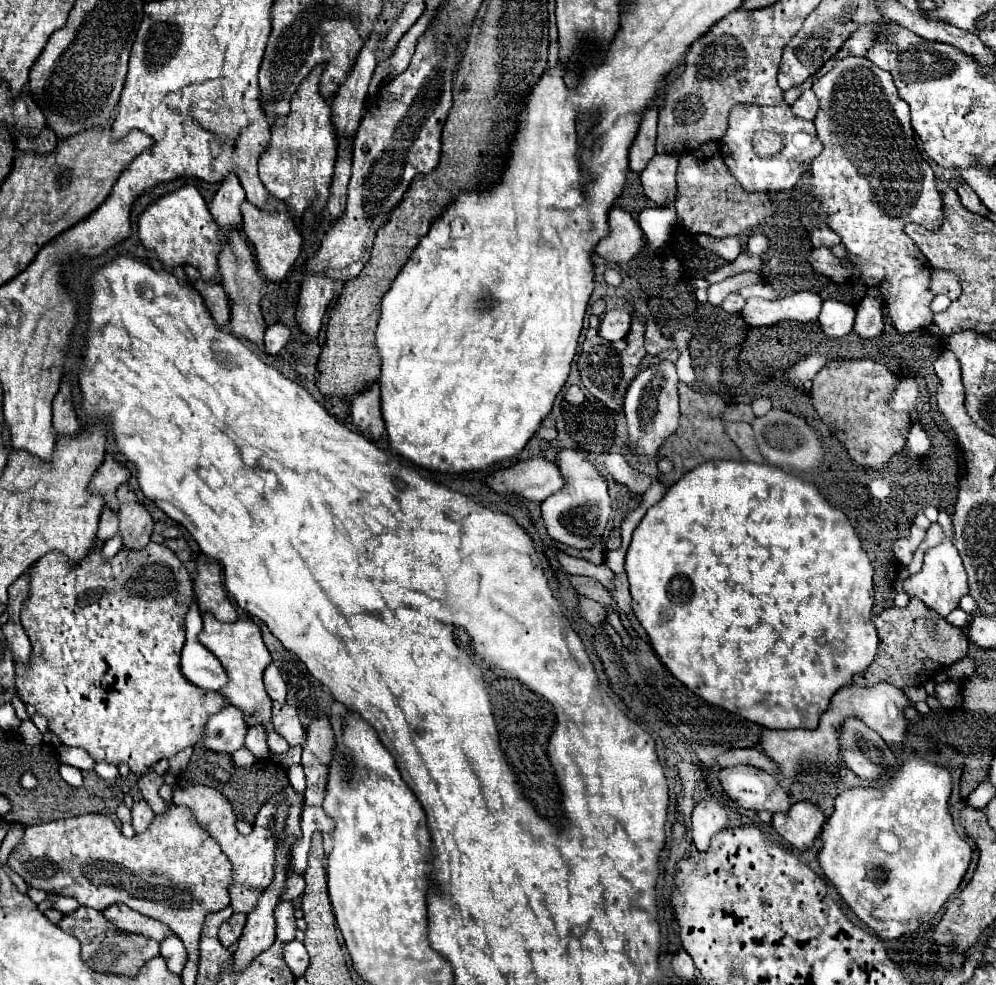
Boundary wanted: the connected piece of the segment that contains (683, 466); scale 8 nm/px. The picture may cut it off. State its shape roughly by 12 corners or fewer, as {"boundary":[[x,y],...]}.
{"boundary":[[680,393],[680,427],[658,459],[688,473],[712,459],[742,459],[724,429],[724,399]]}

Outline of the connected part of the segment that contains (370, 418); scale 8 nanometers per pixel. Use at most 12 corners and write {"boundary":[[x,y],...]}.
{"boundary":[[378,381],[350,403],[352,421],[372,439],[384,433]]}

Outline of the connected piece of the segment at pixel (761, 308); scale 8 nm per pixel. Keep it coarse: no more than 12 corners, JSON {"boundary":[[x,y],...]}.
{"boundary":[[800,291],[778,301],[748,299],[748,325],[816,321],[822,299]]}

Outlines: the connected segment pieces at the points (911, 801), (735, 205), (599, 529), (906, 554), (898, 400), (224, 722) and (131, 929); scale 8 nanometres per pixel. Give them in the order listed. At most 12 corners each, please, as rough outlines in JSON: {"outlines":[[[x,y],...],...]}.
{"outlines":[[[910,757],[840,793],[818,865],[882,939],[930,921],[972,847]],[[680,155],[676,211],[690,233],[734,237],[772,215],[720,157]],[[570,447],[542,501],[548,535],[590,549],[612,511],[606,477]],[[910,527],[910,535],[892,545],[896,559],[904,565],[926,537],[926,529]],[[900,378],[888,397],[890,409],[912,417],[918,385]],[[226,705],[212,715],[202,741],[212,751],[234,753],[248,725],[242,711]],[[122,903],[102,909],[120,931],[164,941],[170,933]]]}

